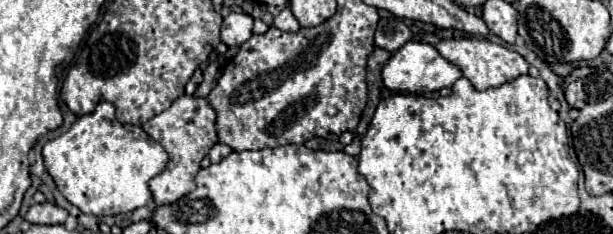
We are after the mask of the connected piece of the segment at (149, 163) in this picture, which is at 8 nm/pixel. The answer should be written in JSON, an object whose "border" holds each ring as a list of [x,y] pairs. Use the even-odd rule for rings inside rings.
{"border":[[[100,102],[92,114],[78,118],[72,128],[44,144],[44,164],[58,190],[84,214],[116,216],[146,206],[152,200],[148,180],[168,164],[164,148],[140,126],[116,120],[114,104]]]}

